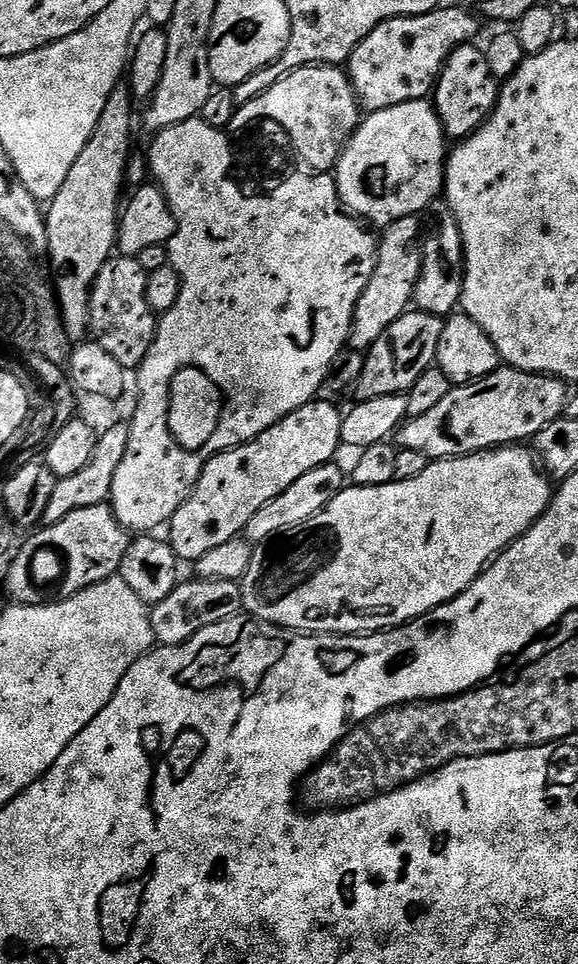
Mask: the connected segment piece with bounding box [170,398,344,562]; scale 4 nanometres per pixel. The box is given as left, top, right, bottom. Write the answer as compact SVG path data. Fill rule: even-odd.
M324 399L312 400L306 406L286 414L286 418L282 418L282 422L278 422L274 426L270 426L270 430L258 434L258 438L240 444L236 448L230 448L227 452L219 452L205 463L192 495L186 498L186 502L182 502L180 509L171 518L170 545L173 554L181 561L194 562L198 558L202 558L202 554L206 554L209 550L214 550L217 546L237 539L250 522L250 518L254 518L254 514L258 514L258 510L262 510L262 506L266 506L266 502L270 502L274 498L278 498L278 494L290 490L290 486L294 486L294 482L298 482L298 478L302 478L302 474L323 464L333 463L337 459L336 451L341 451L342 448L340 435L344 417L341 409L336 409L330 401Z

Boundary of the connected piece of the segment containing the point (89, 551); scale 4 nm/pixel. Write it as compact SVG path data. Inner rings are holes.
M108 502L86 506L86 510L74 510L74 514L66 514L62 522L49 528L41 527L29 536L32 537L15 549L11 557L12 565L4 576L9 601L18 604L47 604L53 600L65 600L67 596L110 579L119 573L130 543L128 529L118 522Z

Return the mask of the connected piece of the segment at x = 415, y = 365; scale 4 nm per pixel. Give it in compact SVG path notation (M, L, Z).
M419 310L405 312L404 316L398 318L398 322L394 322L394 326L390 326L390 330L386 330L386 334L382 334L382 338L378 338L378 342L374 342L374 346L368 349L360 377L354 385L355 399L361 401L407 394L414 382L422 378L424 371L435 365L443 329L444 320L441 317Z

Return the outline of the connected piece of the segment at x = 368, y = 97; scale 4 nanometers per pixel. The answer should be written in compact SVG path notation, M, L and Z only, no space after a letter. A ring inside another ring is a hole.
M441 6L435 12L427 12L425 16L399 16L393 20L384 20L352 51L351 58L346 61L348 78L361 109L365 113L390 110L390 106L402 106L402 102L431 97L440 79L440 71L444 69L444 63L453 50L477 39L476 31L481 21L473 16L464 8Z

